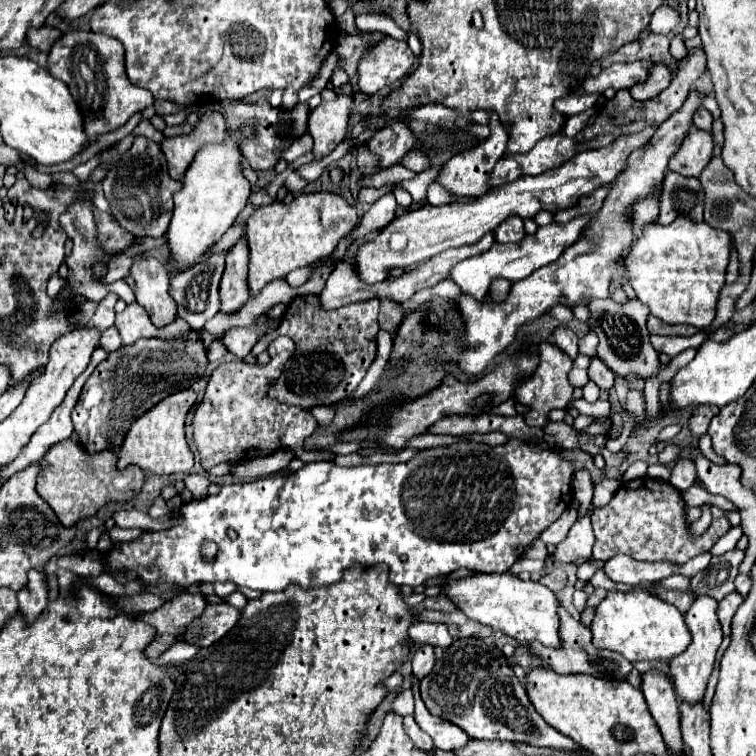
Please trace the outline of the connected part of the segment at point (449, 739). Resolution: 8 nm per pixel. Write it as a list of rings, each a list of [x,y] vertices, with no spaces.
[[[412,675],[412,691],[414,691],[414,699],[416,699],[416,709],[414,709],[414,719],[416,723],[432,737],[434,745],[438,749],[444,749],[444,751],[454,751],[454,749],[460,749],[462,745],[468,743],[468,737],[466,733],[452,725],[450,721],[444,721],[440,717],[434,717],[430,715],[430,711],[426,709],[426,705],[422,703],[420,699],[420,691],[418,691],[418,679]]]

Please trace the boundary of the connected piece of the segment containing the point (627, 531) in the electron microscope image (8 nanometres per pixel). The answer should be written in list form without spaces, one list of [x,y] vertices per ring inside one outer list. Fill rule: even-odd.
[[[640,477],[616,491],[612,501],[604,507],[596,507],[592,513],[592,527],[596,535],[594,559],[608,561],[610,557],[624,553],[636,561],[672,561],[686,563],[698,553],[706,553],[712,545],[732,527],[728,517],[712,519],[712,525],[704,535],[690,535],[690,521],[686,517],[688,505],[682,493],[668,481],[658,481],[652,477]]]

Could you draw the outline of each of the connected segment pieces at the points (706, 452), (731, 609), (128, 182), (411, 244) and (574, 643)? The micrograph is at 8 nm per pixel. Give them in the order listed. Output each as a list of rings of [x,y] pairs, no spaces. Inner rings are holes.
[[[708,433],[702,435],[698,441],[698,447],[702,454],[710,459],[713,463],[716,463],[718,465],[725,465],[726,460],[722,457],[719,456],[718,454],[715,453],[715,451],[712,449],[712,442],[711,438]]]
[[[736,591],[728,593],[728,597],[724,597],[720,603],[718,603],[718,619],[722,623],[722,629],[724,629],[724,635],[730,635],[730,621],[738,609],[738,605],[744,601],[744,597]]]
[[[136,135],[132,147],[120,157],[116,167],[110,169],[102,187],[110,203],[110,213],[134,237],[162,237],[168,231],[172,217],[172,193],[180,189],[180,181],[174,181],[168,175],[166,157],[158,143],[144,135]]]
[[[648,127],[640,133],[634,135],[624,135],[616,139],[612,145],[594,149],[594,151],[582,151],[570,161],[562,163],[558,169],[548,169],[540,175],[524,175],[512,183],[496,187],[492,193],[478,197],[472,203],[462,203],[454,201],[448,205],[422,205],[416,211],[408,211],[402,217],[396,217],[390,221],[384,229],[378,231],[378,235],[370,241],[364,241],[354,257],[354,269],[356,275],[366,281],[366,283],[376,283],[384,281],[388,273],[396,267],[410,267],[420,261],[428,261],[430,257],[452,249],[452,247],[462,247],[462,245],[472,245],[480,241],[486,233],[494,231],[504,219],[508,219],[512,213],[518,213],[522,219],[534,217],[538,211],[546,209],[550,213],[568,209],[578,203],[580,197],[592,193],[594,189],[612,183],[618,173],[626,167],[628,155],[644,147],[654,129]]]
[[[560,605],[560,617],[562,617],[562,625],[560,625],[560,649],[548,649],[544,645],[530,645],[528,653],[542,659],[544,665],[550,665],[556,673],[560,675],[574,675],[574,673],[590,673],[596,677],[606,677],[606,679],[626,679],[626,673],[632,671],[632,663],[624,661],[624,657],[620,657],[620,653],[612,653],[610,649],[596,649],[592,645],[592,633],[588,627],[584,627],[580,621],[576,621],[566,607]]]

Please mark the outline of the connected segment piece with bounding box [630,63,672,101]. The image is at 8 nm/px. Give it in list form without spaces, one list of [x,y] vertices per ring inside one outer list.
[[[654,63],[648,67],[648,79],[644,83],[638,83],[630,89],[632,97],[636,101],[646,101],[650,97],[656,97],[660,91],[664,91],[672,81],[672,73],[668,71],[666,65]]]

